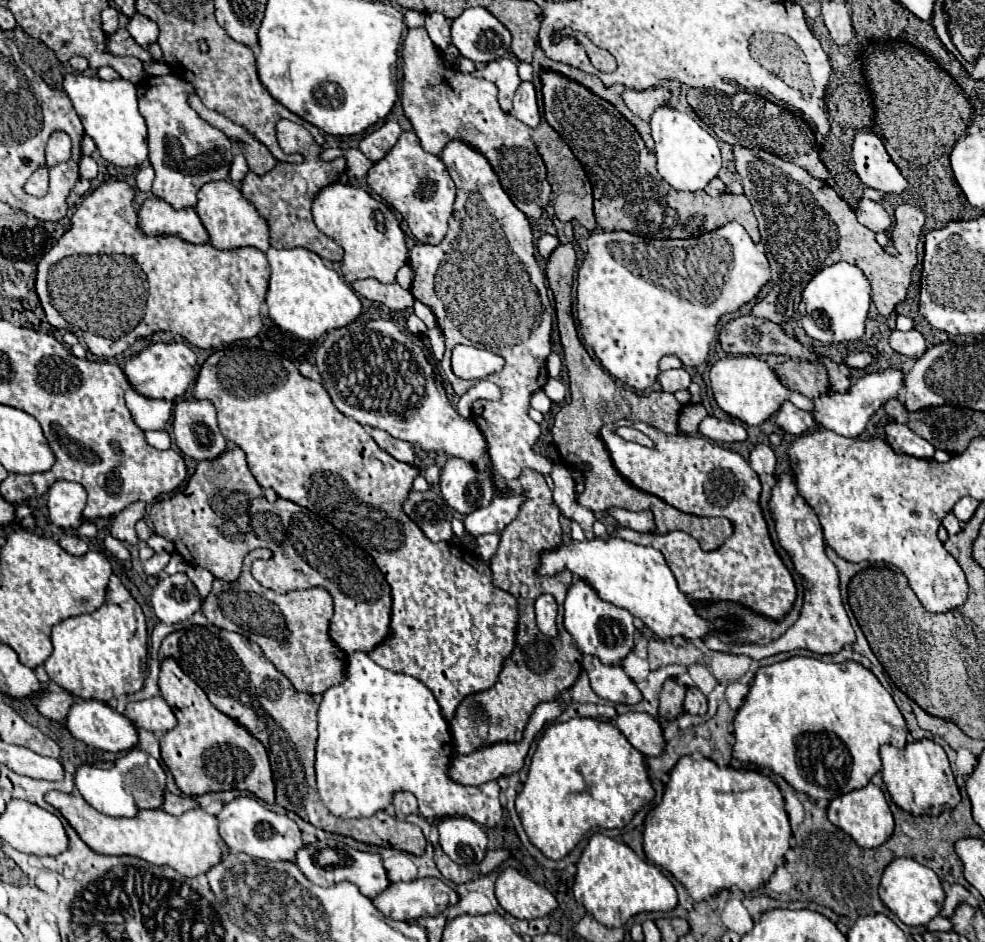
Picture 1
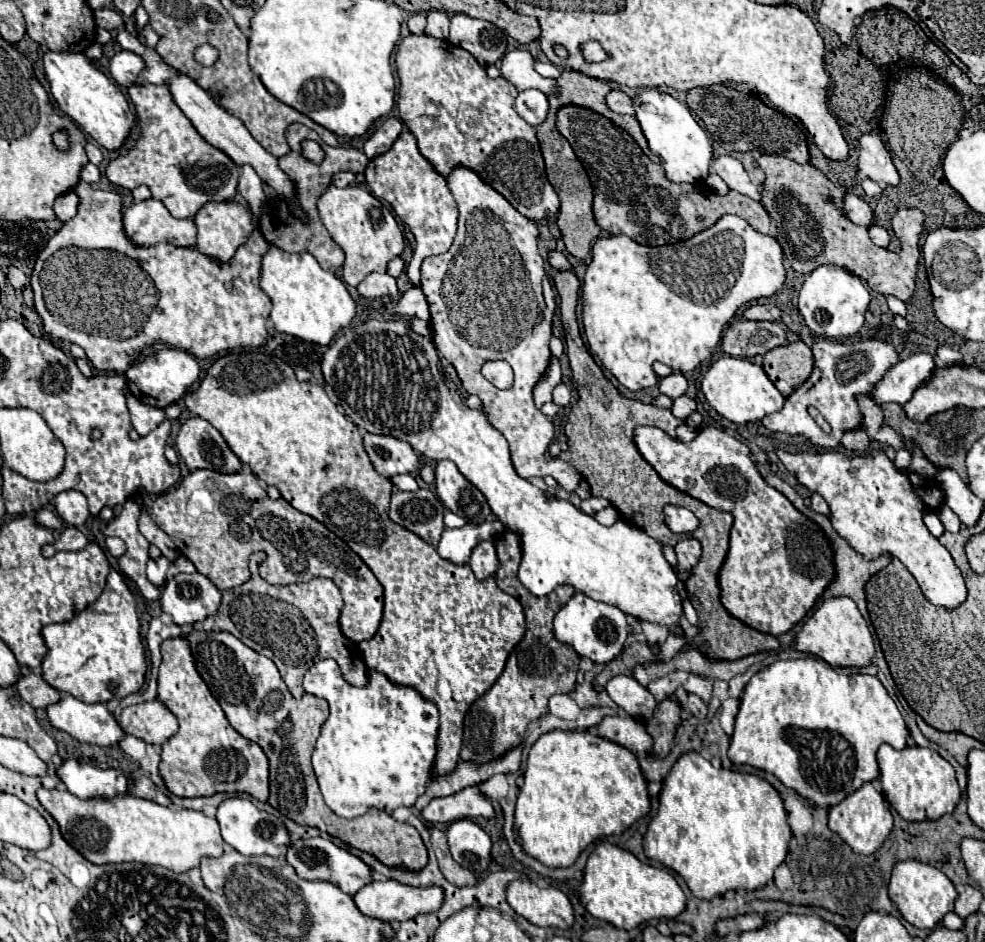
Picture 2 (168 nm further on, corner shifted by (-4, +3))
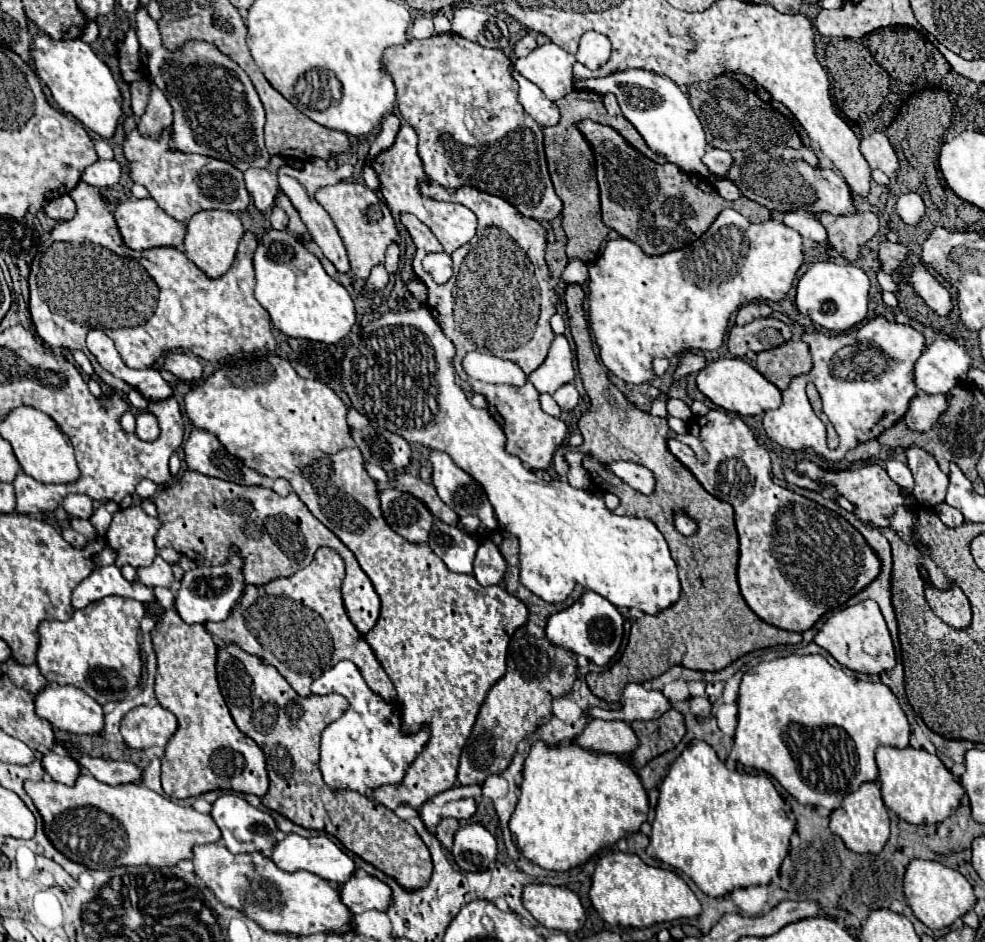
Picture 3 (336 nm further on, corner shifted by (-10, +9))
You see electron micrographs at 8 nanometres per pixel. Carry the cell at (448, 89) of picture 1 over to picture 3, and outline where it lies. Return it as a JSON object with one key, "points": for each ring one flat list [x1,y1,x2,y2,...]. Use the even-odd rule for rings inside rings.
{"points":[[445,33,445,35,433,35,429,39,409,39,407,43,403,45,395,45,395,47,389,47,383,55,383,65,385,69,391,73,393,81,395,81,395,89,397,89,397,107,399,107,399,113,401,117,417,131,419,135,419,157,423,161,423,167,425,167,425,173,429,177,429,181,435,181,447,189,457,189,461,185,471,185,471,187,477,187,481,191,487,191,491,195,497,195,497,197,503,197,507,199,511,205,515,205,519,209,519,213,523,213,525,217,531,217,531,219,537,219,537,221,551,221,555,217,559,217,561,209,563,209,563,203,559,199,559,195,555,193,553,189,553,183,551,183,551,177,549,177,549,171,547,171,547,159,545,159,545,151,543,151,543,127,537,125,527,113,525,109,521,107,521,103,517,101,517,91,519,91,519,85,517,81,511,77,511,59,499,51,499,49,487,49,487,47,481,47,479,43,473,43,473,41,467,41,455,33]]}

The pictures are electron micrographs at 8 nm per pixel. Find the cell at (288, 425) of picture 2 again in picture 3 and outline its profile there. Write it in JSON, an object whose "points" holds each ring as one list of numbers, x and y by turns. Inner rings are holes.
{"points":[[267,355,225,363,201,387,195,387,185,395,185,411,193,427,215,433,225,449,239,457,247,467,271,479,287,479,307,509,355,553,361,569,369,575,381,597,379,621,365,635,365,641,371,645,375,657,395,685,401,703,403,731,415,733,427,723,431,727,431,737,421,755,411,763,403,783,375,789,373,799,387,809,395,809,401,803,421,807,433,795,453,787,457,783,459,755,473,729,479,707,485,701,487,691,507,669,505,659,513,631,523,627,529,619,525,603,499,585,481,587,473,575,457,575,449,571,445,563,429,551,429,545,409,543,385,523,377,481,365,471,365,459,353,443,345,403,325,383,299,377,287,359]]}

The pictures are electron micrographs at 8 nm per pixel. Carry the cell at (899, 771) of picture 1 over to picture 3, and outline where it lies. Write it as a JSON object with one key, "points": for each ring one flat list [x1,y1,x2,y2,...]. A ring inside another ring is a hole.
{"points":[[881,745,877,749,877,767,881,781,883,803,895,811,901,819,909,823,941,823,949,815,953,815,965,795,961,783,953,777,953,773,943,765,937,755,931,755,925,749,897,749]]}

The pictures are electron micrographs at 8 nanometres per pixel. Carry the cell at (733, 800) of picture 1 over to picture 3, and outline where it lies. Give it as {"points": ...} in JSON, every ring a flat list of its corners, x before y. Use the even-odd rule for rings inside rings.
{"points":[[691,741,685,751,675,759,675,763,671,765,671,769,667,771,665,781,659,785,659,803,655,807,655,819,653,819,653,833,651,833,651,841,649,841,649,855,683,871,685,875,689,875,693,879,693,883,709,897,723,897,727,893,731,893,737,887,749,887,749,885,769,885,769,881,779,873,781,861,787,857,789,853,789,837,795,831,795,821,789,817,787,805,781,799,781,795,777,793,775,785,771,783,771,779,767,775,749,775,749,773,739,773,739,771,729,771,725,767,725,763,717,757,717,753,713,751,711,745,707,745,705,741]]}

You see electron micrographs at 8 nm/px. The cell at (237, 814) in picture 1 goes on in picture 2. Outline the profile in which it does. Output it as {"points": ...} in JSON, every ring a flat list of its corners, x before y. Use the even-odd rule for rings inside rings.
{"points":[[225,799,217,807,217,821,221,825,221,835,227,845,231,845,241,855,271,855,271,857,285,857,289,847,289,831,285,829,283,821,277,815,259,811,249,799]]}

